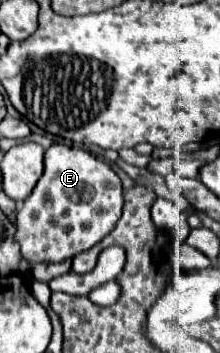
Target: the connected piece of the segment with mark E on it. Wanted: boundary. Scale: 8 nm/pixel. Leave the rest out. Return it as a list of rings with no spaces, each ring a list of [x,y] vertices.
[[[53,143],[45,151],[45,173],[17,213],[17,237],[21,255],[31,263],[71,259],[101,241],[121,217],[121,179],[95,155]]]

